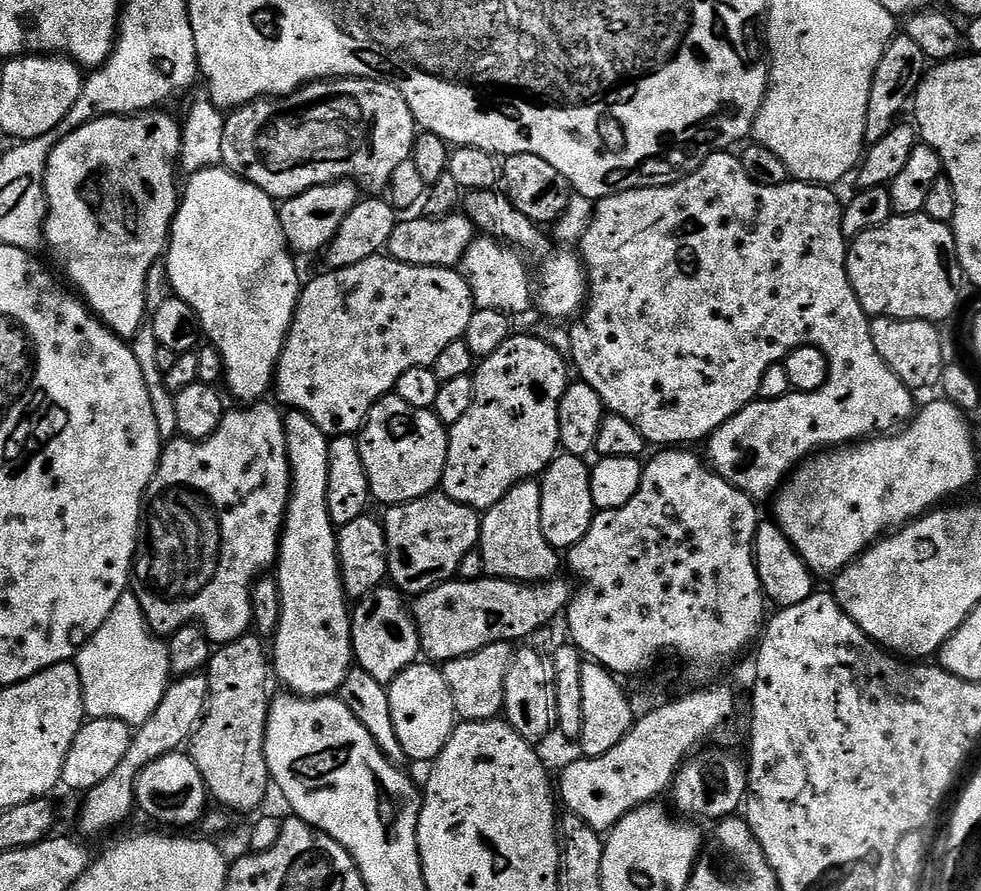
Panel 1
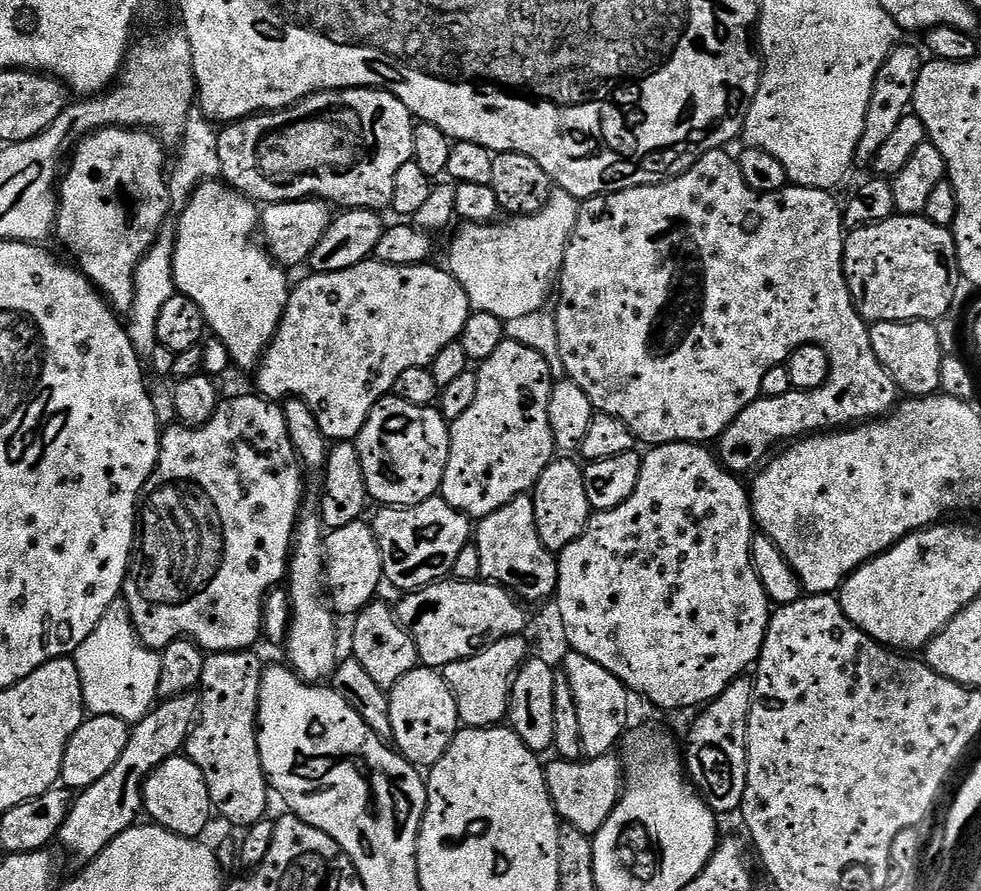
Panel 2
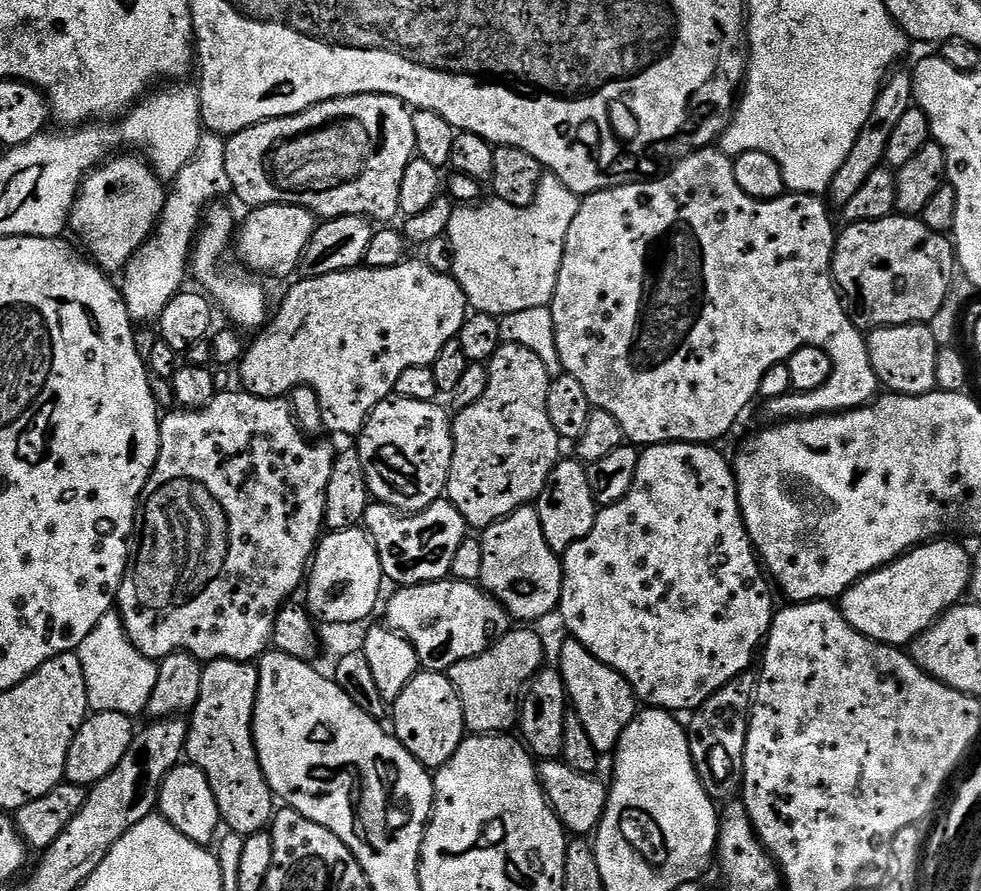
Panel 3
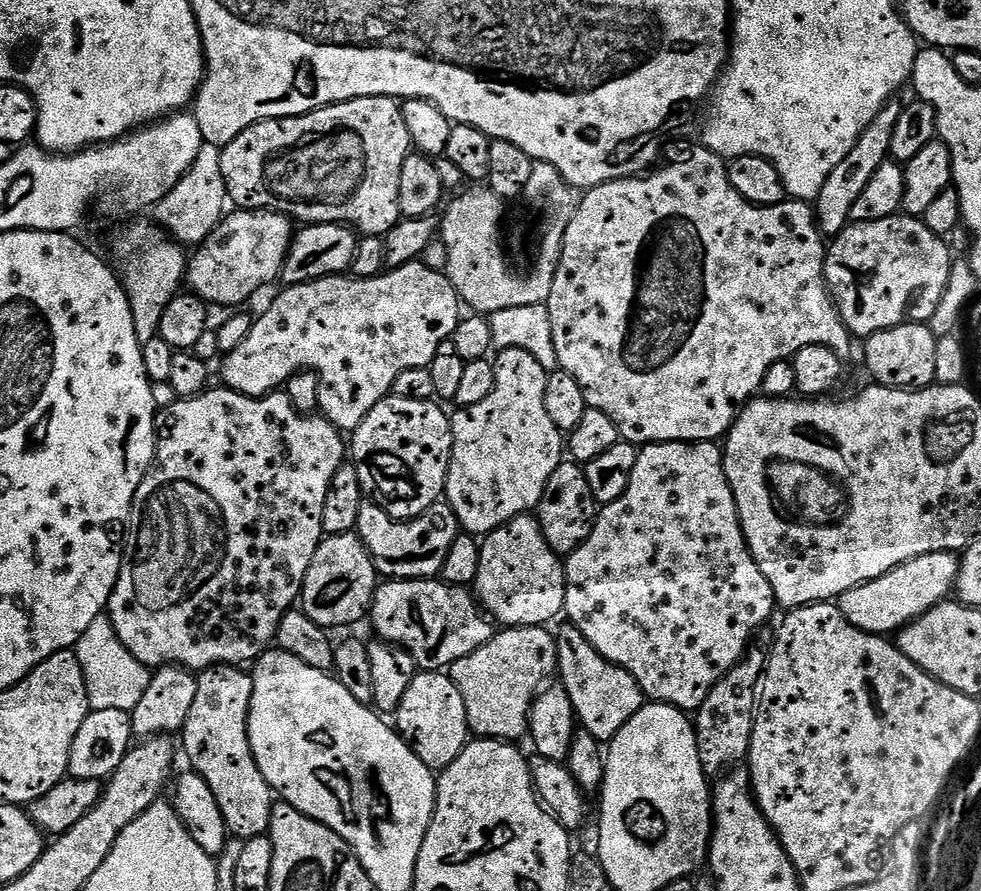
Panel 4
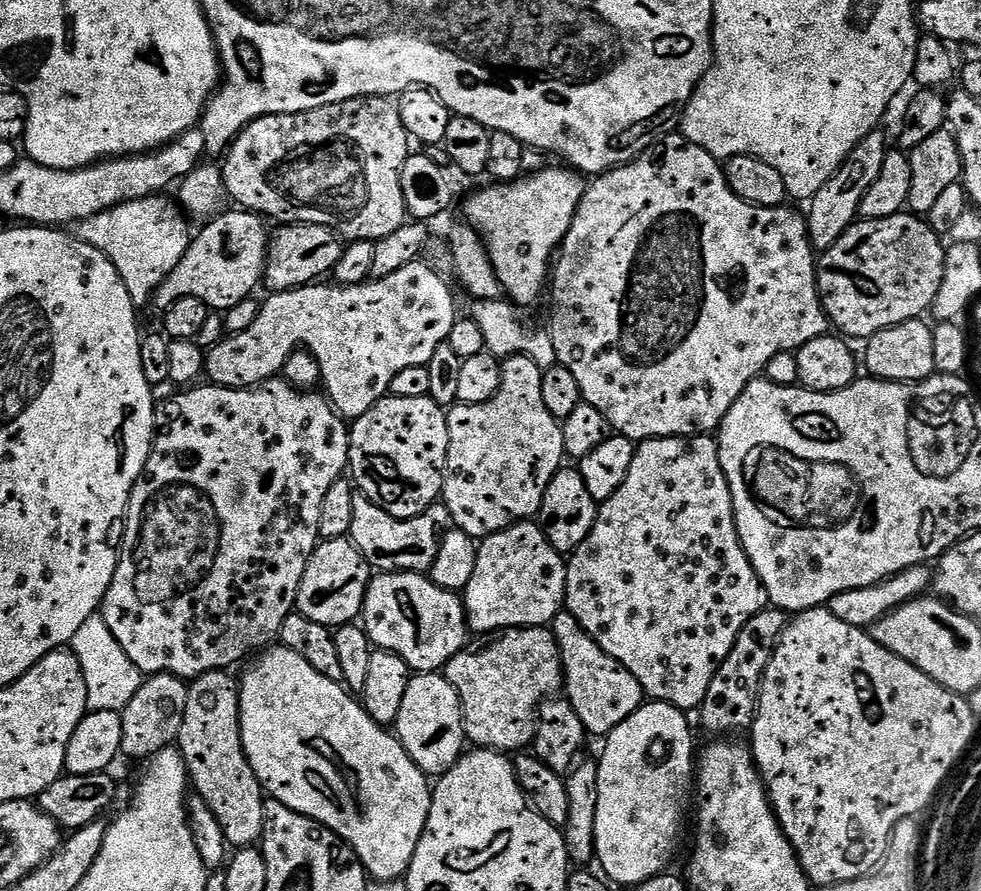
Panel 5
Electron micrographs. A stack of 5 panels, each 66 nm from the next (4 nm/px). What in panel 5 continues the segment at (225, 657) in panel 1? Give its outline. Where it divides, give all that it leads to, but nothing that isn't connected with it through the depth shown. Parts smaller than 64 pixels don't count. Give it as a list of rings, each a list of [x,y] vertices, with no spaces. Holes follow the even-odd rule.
[[[228,670],[207,672],[188,684],[186,718],[182,718],[178,749],[188,768],[188,779],[195,795],[202,797],[206,806],[210,806],[218,826],[222,826],[222,834],[226,834],[229,845],[247,848],[263,837],[266,793],[250,766],[247,754],[244,753],[240,733],[240,685],[237,677],[232,677],[232,674]]]

